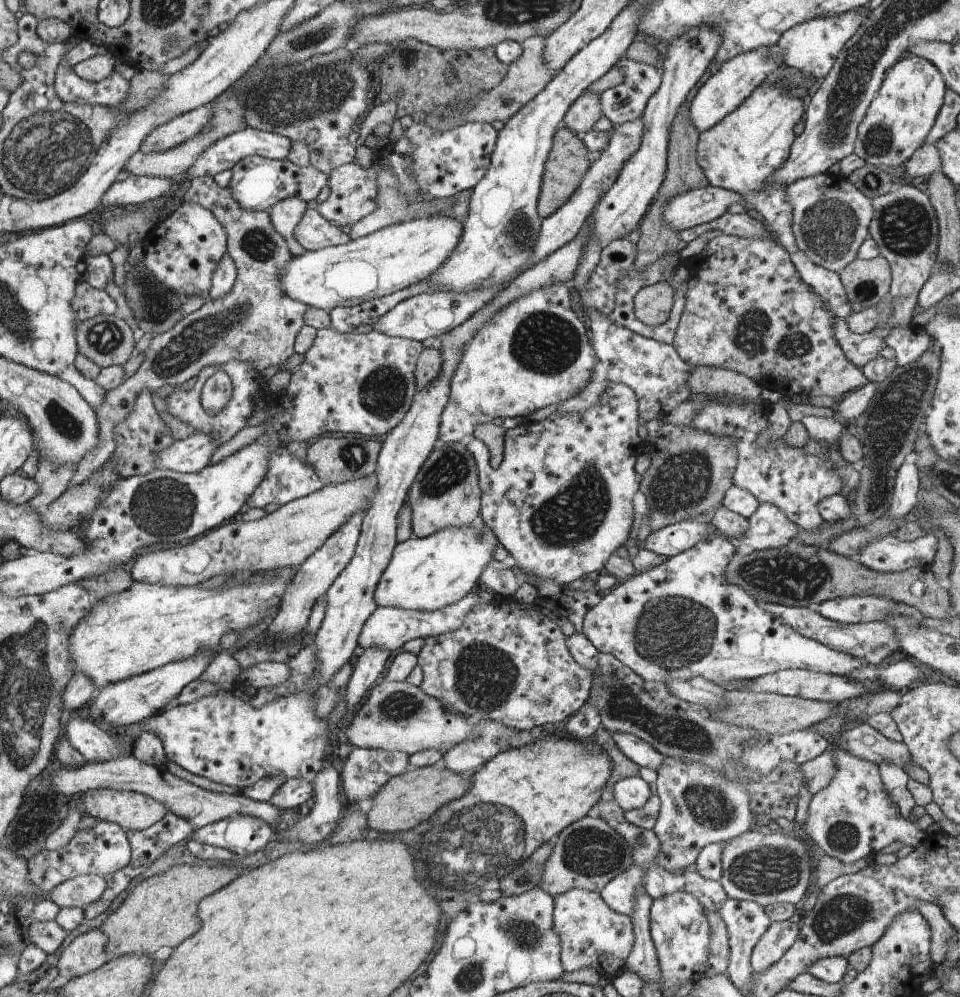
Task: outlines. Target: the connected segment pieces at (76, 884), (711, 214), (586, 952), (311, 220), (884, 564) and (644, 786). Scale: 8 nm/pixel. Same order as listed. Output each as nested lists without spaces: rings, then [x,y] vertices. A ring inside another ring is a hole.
[[[81,875],[56,886],[47,898],[58,907],[79,907],[86,909],[97,902],[108,888],[108,880],[99,875]]]
[[[709,185],[693,189],[669,200],[662,212],[663,222],[676,234],[724,215],[728,206],[740,202],[742,196],[733,191]]]
[[[574,888],[557,895],[553,903],[553,922],[561,942],[561,966],[565,971],[578,971],[583,967],[594,967],[599,975],[613,979],[617,974],[627,971],[626,962],[630,962],[630,954],[634,954],[634,942],[638,942],[638,934],[634,934],[634,926],[628,915],[618,915],[612,911],[599,893],[587,889]]]
[[[307,209],[303,220],[294,230],[295,240],[306,251],[318,251],[328,246],[344,245],[350,241],[339,227],[332,225],[315,209]]]
[[[928,532],[914,541],[899,540],[894,534],[880,536],[865,545],[855,559],[876,573],[896,573],[915,567],[930,568],[937,554],[937,536]]]
[[[627,777],[613,787],[613,799],[624,812],[641,808],[651,798],[650,786],[642,778]]]

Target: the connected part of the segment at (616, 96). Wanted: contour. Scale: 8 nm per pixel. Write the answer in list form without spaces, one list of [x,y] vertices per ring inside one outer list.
[[[623,56],[617,63],[624,72],[624,82],[599,95],[601,112],[613,126],[639,120],[648,100],[661,86],[661,70]]]

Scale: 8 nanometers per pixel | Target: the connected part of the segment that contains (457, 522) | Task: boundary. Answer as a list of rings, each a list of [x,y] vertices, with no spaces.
[[[439,443],[410,490],[412,531],[416,537],[422,539],[443,529],[470,527],[481,514],[481,488],[477,477],[477,462],[464,444]]]

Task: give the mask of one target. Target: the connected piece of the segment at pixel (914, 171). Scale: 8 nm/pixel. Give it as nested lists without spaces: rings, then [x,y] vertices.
[[[926,143],[920,146],[913,158],[907,161],[906,176],[907,178],[900,183],[912,182],[914,180],[923,181],[929,178],[934,172],[941,170],[941,155],[937,144]]]

